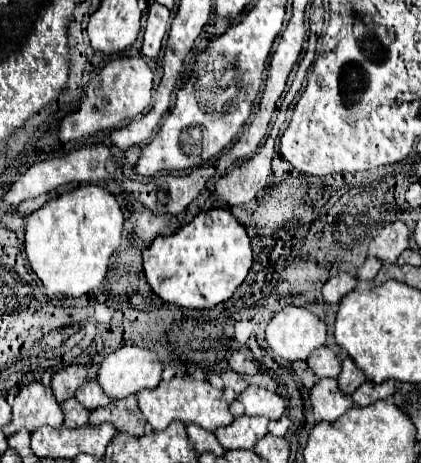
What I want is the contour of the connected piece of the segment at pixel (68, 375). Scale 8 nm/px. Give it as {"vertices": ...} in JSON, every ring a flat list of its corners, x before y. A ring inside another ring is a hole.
{"vertices":[[70,364,66,368,62,368,60,372,54,374,52,378,52,390,58,402,64,402,68,398,72,398,76,394,76,390,80,388,80,384,84,384,86,380,86,366,82,364]]}

